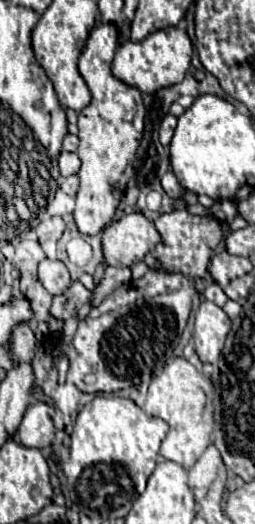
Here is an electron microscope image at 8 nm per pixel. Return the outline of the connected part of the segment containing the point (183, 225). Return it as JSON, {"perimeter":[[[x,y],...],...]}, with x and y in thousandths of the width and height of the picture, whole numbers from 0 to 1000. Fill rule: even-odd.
{"perimeter":[[[671,403],[631,410],[608,422],[616,441],[631,445],[631,464],[569,490],[569,502],[584,510],[647,510],[663,517],[702,517],[733,529],[804,529],[812,525],[812,506],[827,494],[835,475],[867,464],[875,441],[851,426],[843,414],[827,410],[749,410],[741,403]]]}

